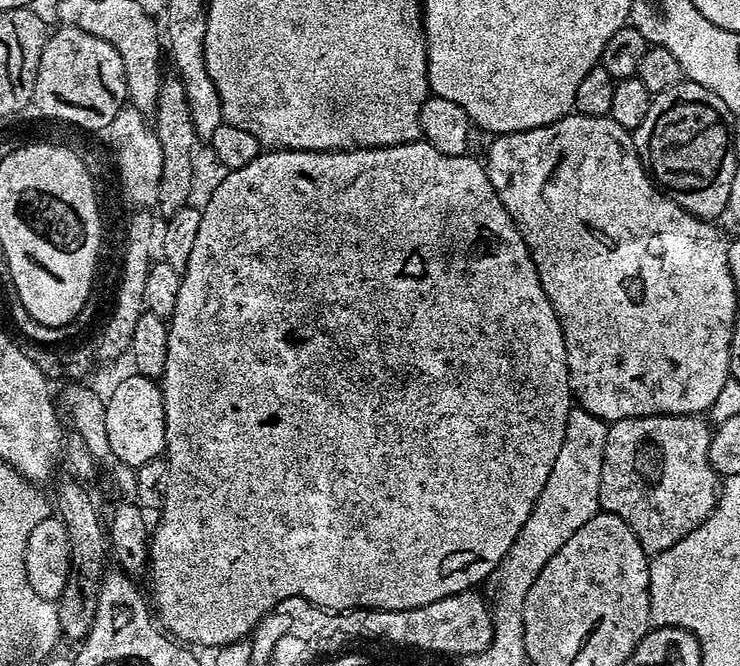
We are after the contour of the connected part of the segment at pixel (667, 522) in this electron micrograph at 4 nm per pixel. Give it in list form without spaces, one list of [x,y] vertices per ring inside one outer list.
[[[703,415],[643,416],[608,424],[600,506],[634,530],[646,553],[670,550],[716,506],[718,477],[708,457],[713,429],[704,419]]]

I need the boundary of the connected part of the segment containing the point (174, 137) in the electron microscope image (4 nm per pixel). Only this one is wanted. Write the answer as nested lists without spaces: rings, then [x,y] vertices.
[[[176,74],[165,75],[163,84],[159,87],[154,129],[162,146],[162,174],[155,207],[157,213],[167,220],[179,209],[187,207],[190,188],[192,188],[192,156],[200,144],[197,131],[194,130],[194,118],[190,113],[184,81]]]

